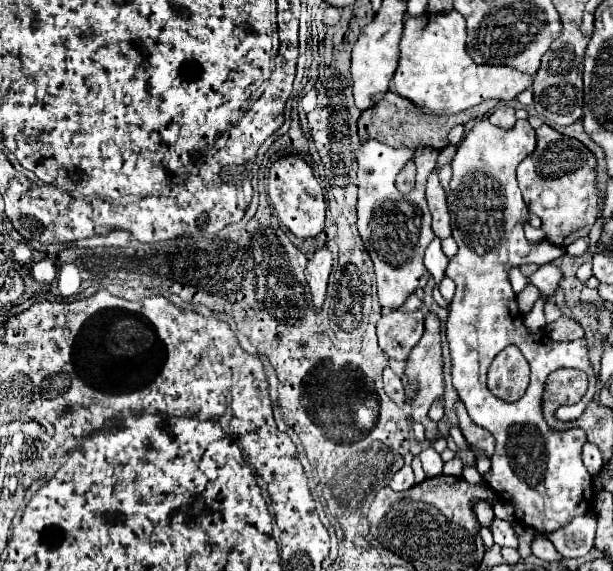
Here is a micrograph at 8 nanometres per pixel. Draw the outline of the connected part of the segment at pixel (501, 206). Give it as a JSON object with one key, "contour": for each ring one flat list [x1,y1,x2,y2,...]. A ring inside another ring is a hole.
{"contour":[[486,118,460,142,452,160,452,180,446,190,448,210,452,218,452,238,458,242,458,254,450,260,446,276,454,280,456,294,450,304,446,322,452,354,452,380,470,418,494,434,496,452,492,468,484,476,494,492,504,494,512,506,516,520,538,532,552,532,566,526,574,516,586,514,594,502,592,476,582,464,582,446,586,436,552,436,552,428,542,416,544,382,552,370,578,368,588,372,590,386,586,398,596,394,596,374,592,370,586,340,554,342,546,348,542,336,526,330,510,286,508,272,522,264,548,264,564,254,550,242,532,244,524,236,528,206,522,200,516,166,534,152,536,134,528,120,518,120,512,130,502,130],[506,346,518,346,530,364,530,386,518,402,504,402,486,388,486,372,490,362]]}

